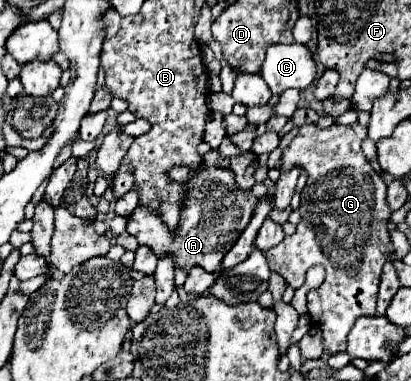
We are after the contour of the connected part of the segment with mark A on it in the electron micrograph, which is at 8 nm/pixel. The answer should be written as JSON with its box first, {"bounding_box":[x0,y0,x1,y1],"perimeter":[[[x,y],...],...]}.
{"bounding_box":[127,167,255,275],"perimeter":[[[173,167],[169,179],[185,183],[185,199],[181,203],[181,215],[177,229],[169,229],[157,211],[149,207],[137,207],[131,217],[127,217],[127,233],[131,233],[139,245],[147,245],[155,251],[157,257],[173,257],[175,267],[189,271],[191,267],[203,267],[205,271],[217,275],[225,253],[235,245],[251,215],[255,211],[255,197],[251,191],[239,191],[235,187],[235,175],[229,167],[199,167],[191,171],[187,167]]]}

